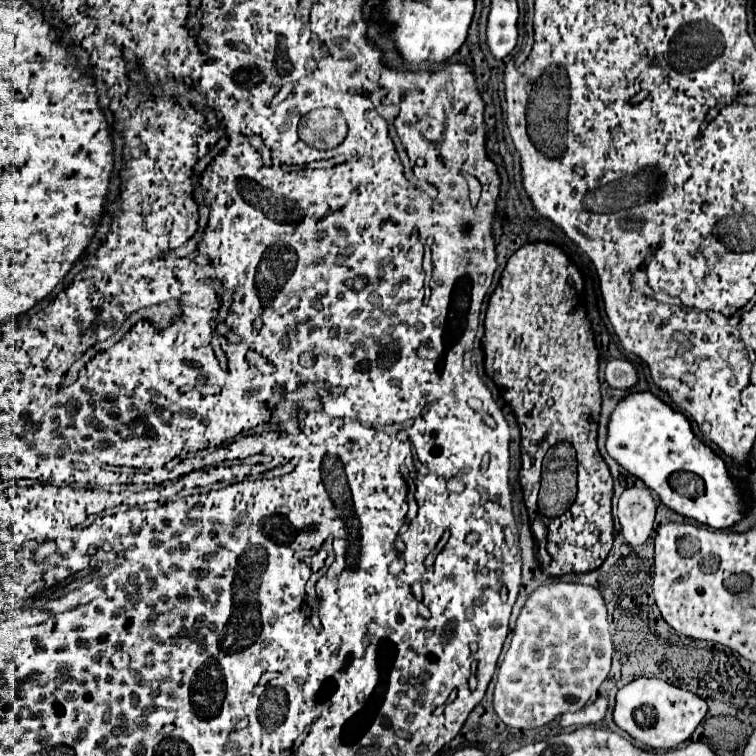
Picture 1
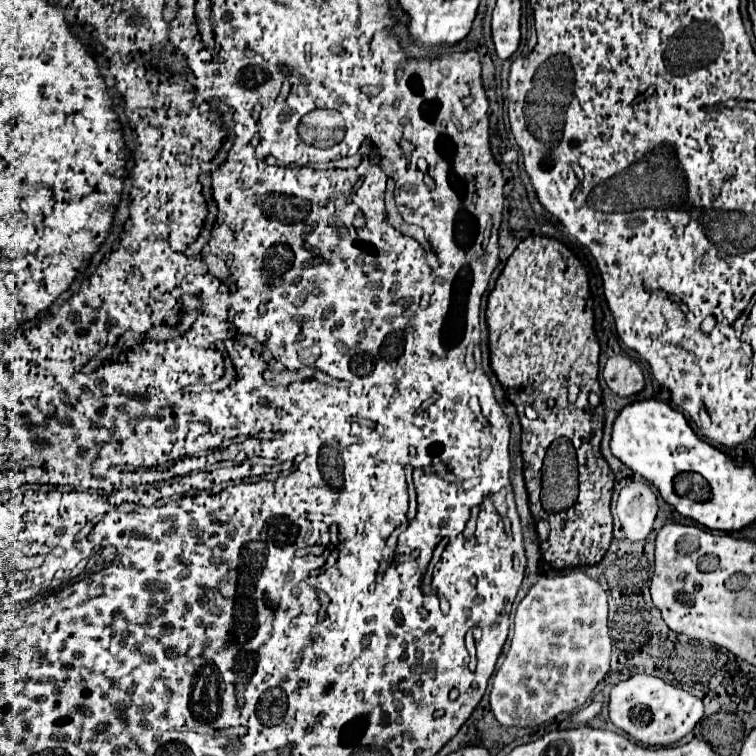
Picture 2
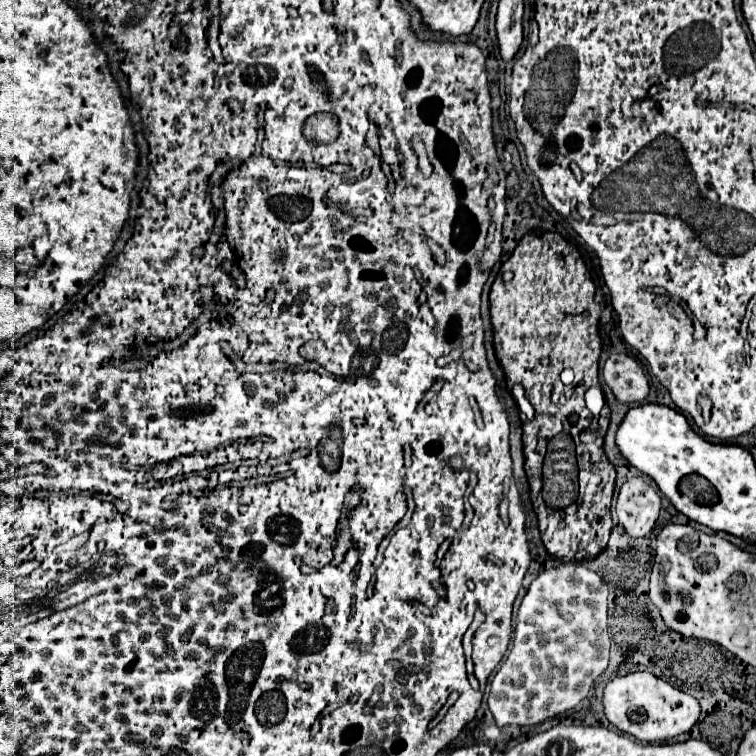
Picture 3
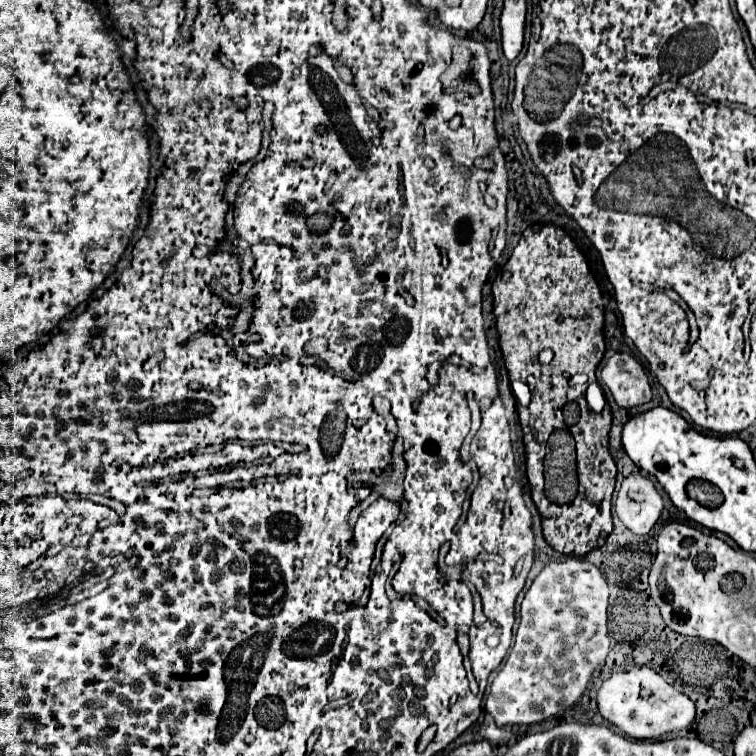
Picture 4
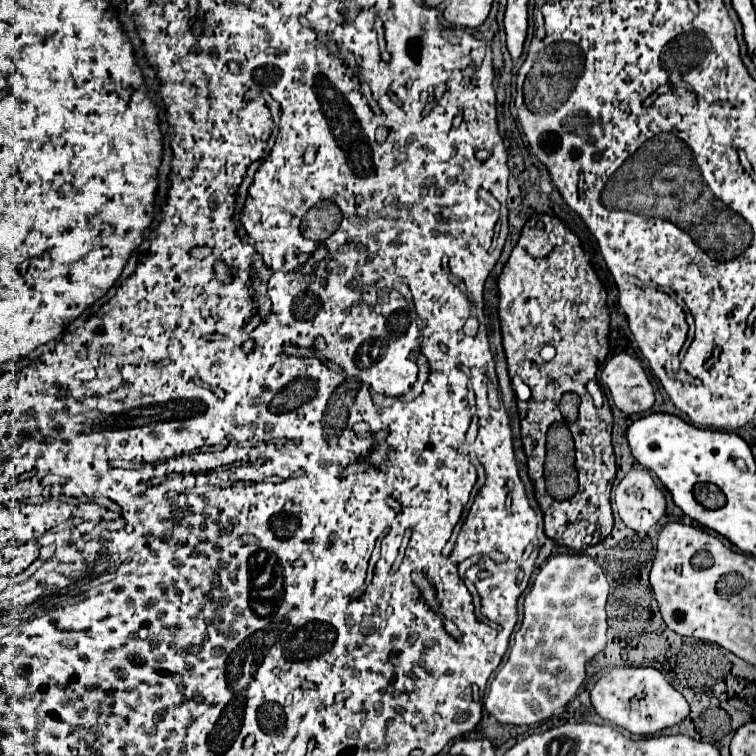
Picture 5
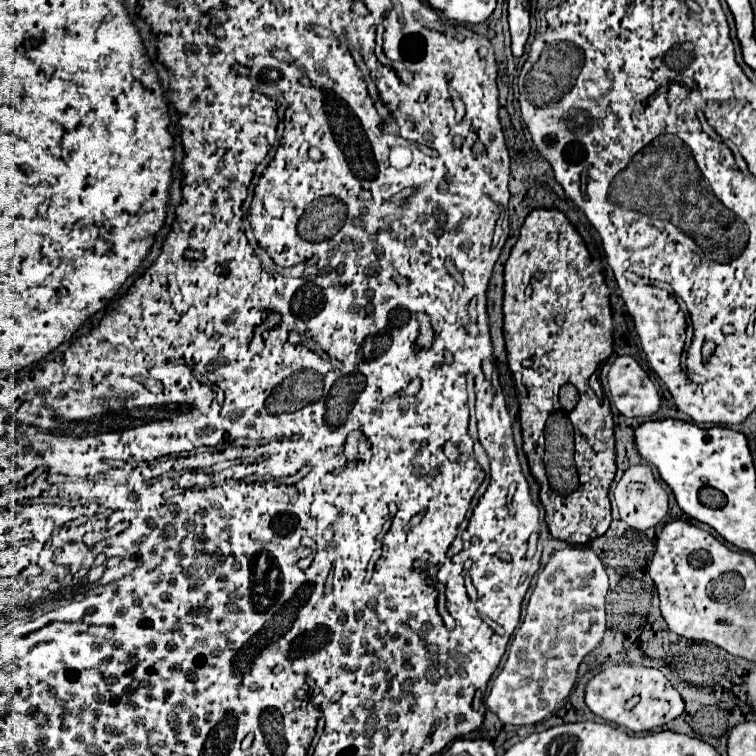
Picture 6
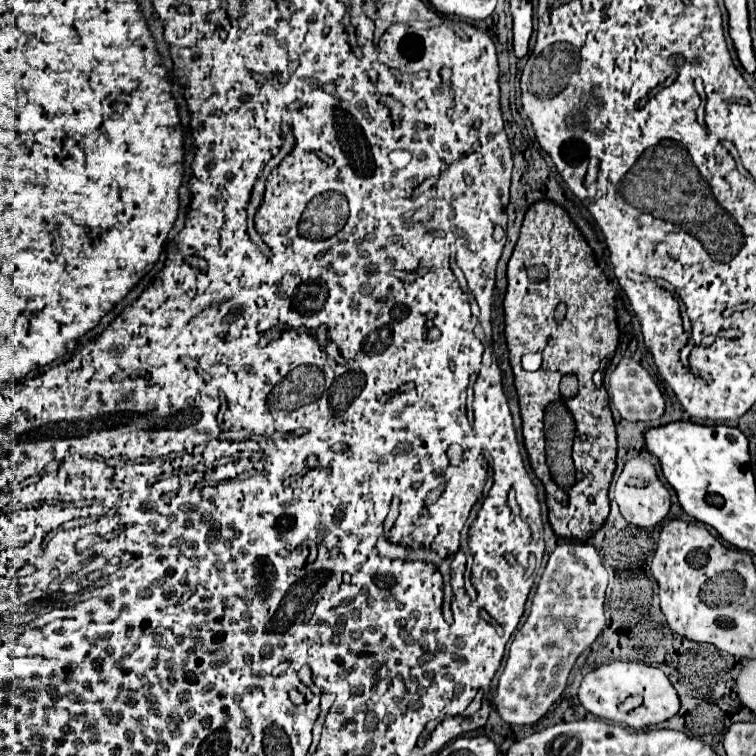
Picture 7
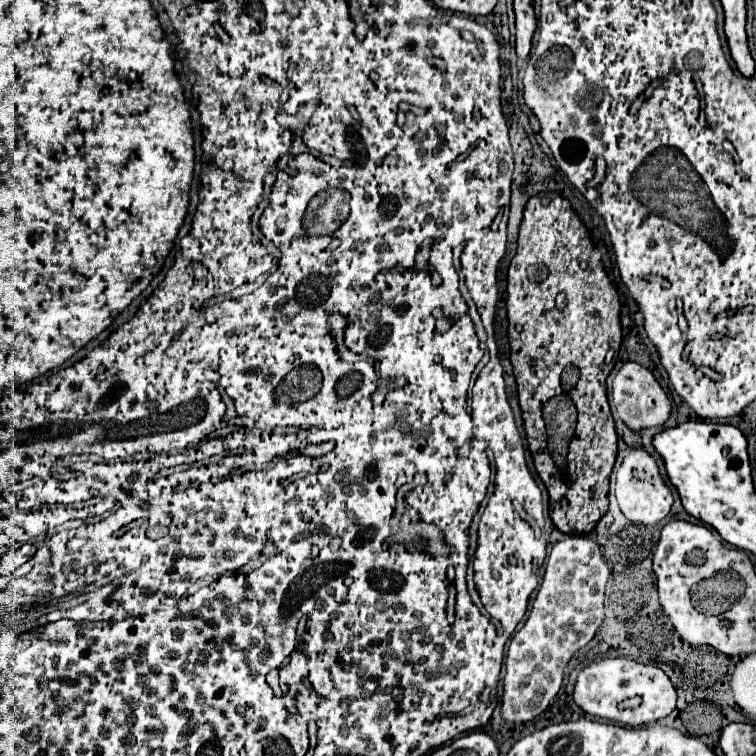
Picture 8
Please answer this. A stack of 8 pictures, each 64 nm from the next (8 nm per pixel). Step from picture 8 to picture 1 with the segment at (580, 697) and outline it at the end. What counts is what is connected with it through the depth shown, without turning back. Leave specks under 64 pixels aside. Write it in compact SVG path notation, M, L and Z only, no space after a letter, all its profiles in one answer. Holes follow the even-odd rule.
M636 678L618 690L614 722L634 740L646 744L652 750L670 750L680 746L692 736L692 732L704 720L706 712L708 712L706 700L688 690L670 686L668 682L658 678Z

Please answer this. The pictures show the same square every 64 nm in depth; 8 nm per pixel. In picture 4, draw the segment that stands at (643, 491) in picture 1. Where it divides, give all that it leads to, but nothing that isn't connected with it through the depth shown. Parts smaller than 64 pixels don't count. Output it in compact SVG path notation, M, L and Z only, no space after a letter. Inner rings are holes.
M630 474L618 492L616 514L630 532L648 534L662 514L662 496L646 476Z

